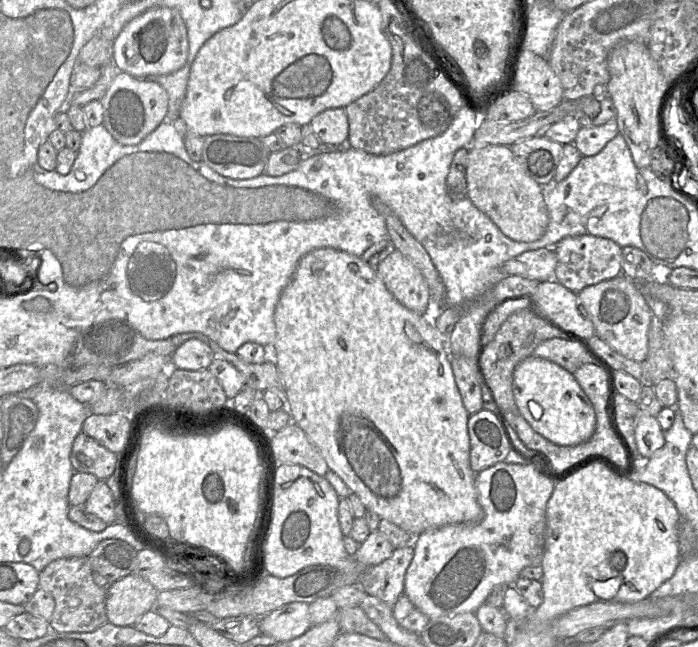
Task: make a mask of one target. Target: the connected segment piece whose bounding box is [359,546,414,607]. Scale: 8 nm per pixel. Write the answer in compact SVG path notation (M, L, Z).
M413 546L395 548L388 559L365 568L359 586L366 594L375 596L392 607L404 593L405 575L413 556Z

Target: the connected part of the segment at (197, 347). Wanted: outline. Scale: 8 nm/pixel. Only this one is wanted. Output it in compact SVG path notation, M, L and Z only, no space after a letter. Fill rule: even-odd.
M190 339L182 343L171 355L171 368L206 369L213 359L214 353L208 344L198 339Z

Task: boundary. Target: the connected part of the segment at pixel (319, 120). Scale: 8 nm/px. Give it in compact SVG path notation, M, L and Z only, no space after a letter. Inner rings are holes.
M345 108L326 109L314 116L309 124L320 140L321 146L346 146L349 123Z

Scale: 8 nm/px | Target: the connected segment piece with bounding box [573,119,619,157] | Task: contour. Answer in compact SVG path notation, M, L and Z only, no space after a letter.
M615 119L596 127L580 127L573 142L581 156L594 156L619 133Z

